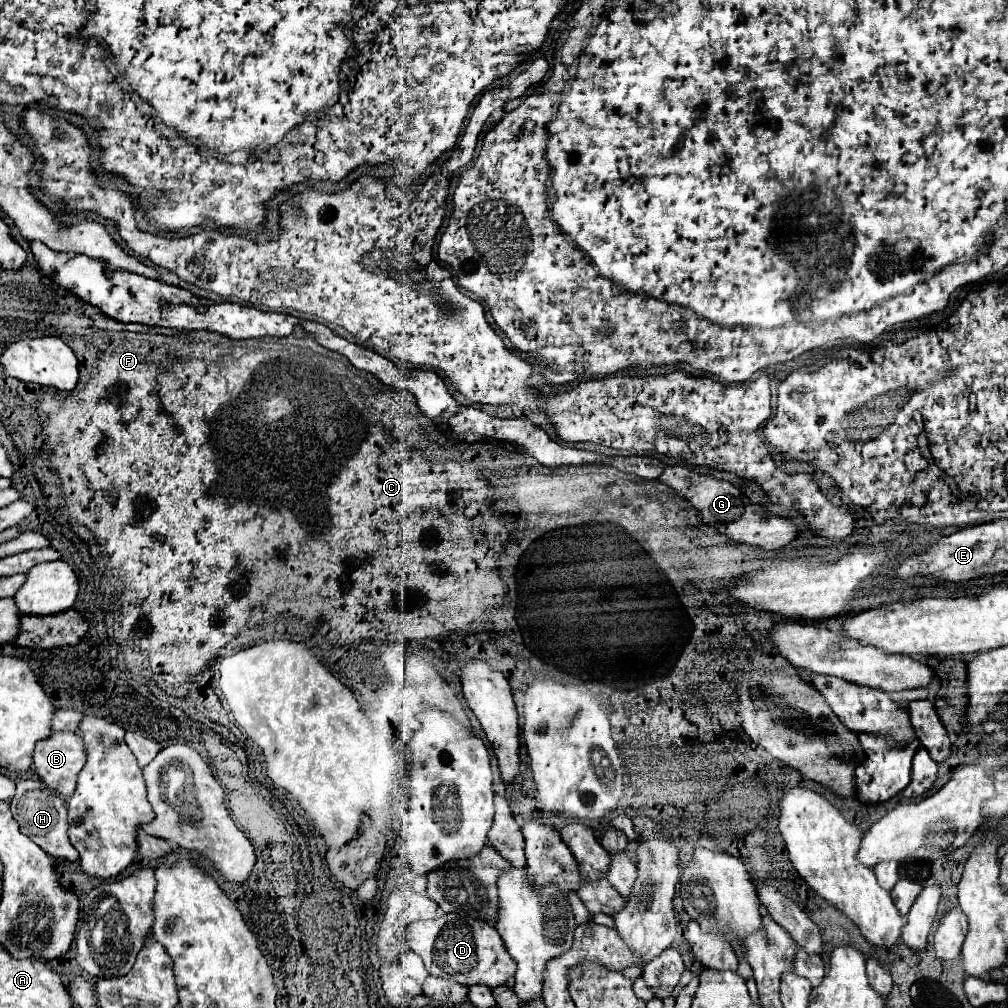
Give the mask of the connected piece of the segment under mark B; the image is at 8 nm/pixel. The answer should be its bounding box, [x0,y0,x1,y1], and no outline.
[33,732,85,796]

